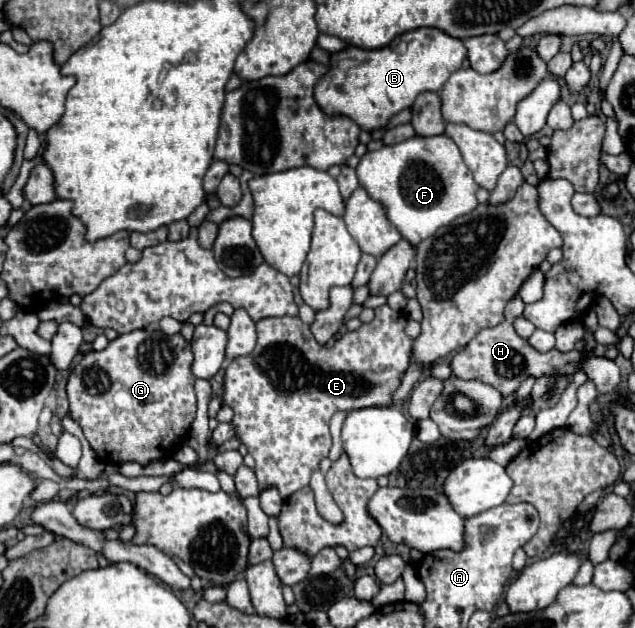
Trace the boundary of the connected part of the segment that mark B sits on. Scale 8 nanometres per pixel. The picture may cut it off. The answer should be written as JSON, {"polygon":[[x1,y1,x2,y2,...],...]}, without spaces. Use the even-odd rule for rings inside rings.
{"polygon":[[435,27,407,31,383,49,369,51,351,45,331,55,331,69,317,83,315,99,327,115,347,115,361,129,375,131,385,127,395,113,409,109,419,93,439,91,449,75,461,67,463,59,463,39,455,39]]}

